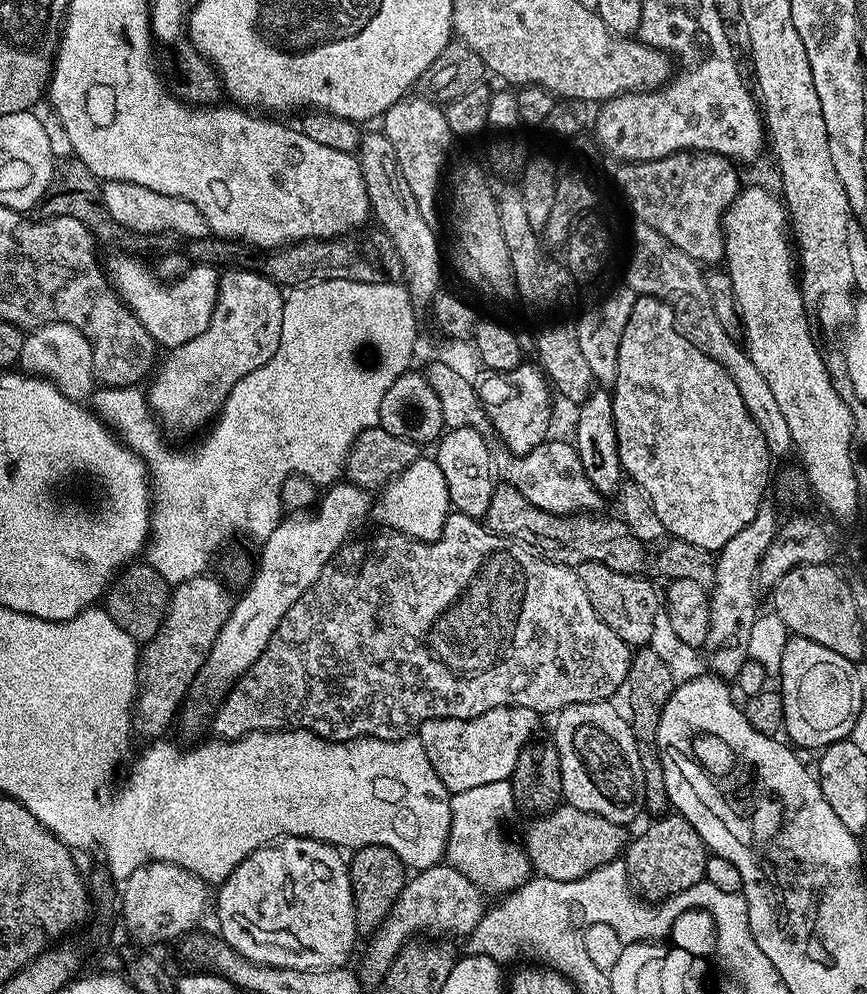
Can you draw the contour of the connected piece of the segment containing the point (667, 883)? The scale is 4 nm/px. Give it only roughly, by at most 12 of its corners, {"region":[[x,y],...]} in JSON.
{"region":[[665,814],[627,845],[629,881],[659,902],[705,879],[698,830]]}

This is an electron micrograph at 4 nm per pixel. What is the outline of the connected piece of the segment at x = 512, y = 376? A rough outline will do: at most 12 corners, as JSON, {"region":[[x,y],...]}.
{"region":[[522,362],[476,393],[514,456],[549,439],[550,385]]}

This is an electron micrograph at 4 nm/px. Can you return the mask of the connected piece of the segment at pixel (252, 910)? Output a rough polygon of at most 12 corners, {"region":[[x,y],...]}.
{"region":[[286,836],[214,896],[218,935],[271,968],[347,965],[348,864]]}

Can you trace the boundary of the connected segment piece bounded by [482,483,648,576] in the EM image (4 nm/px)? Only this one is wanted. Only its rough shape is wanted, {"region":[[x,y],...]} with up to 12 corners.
{"region":[[501,483],[482,520],[561,564],[635,576],[645,545],[619,518],[555,516]]}

